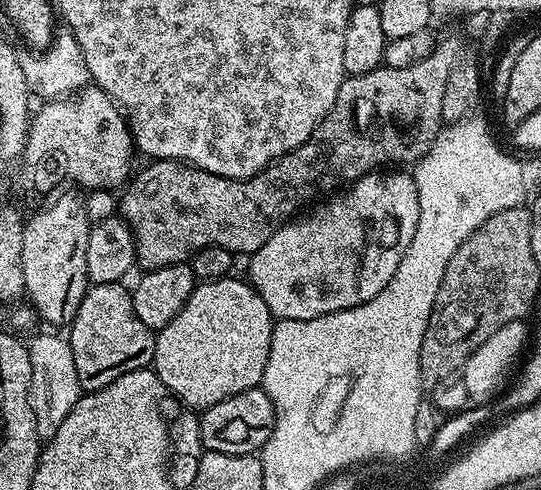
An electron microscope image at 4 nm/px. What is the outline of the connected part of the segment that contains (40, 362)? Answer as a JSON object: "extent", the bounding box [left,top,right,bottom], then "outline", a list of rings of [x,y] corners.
{"extent":[29,332,81,439],"outline":[[[47,332],[39,334],[29,342],[29,364],[31,365],[31,407],[37,424],[40,439],[51,438],[57,428],[61,428],[61,420],[69,416],[73,404],[81,397],[79,381],[77,380],[77,364],[73,364],[73,348],[62,333]]]}

